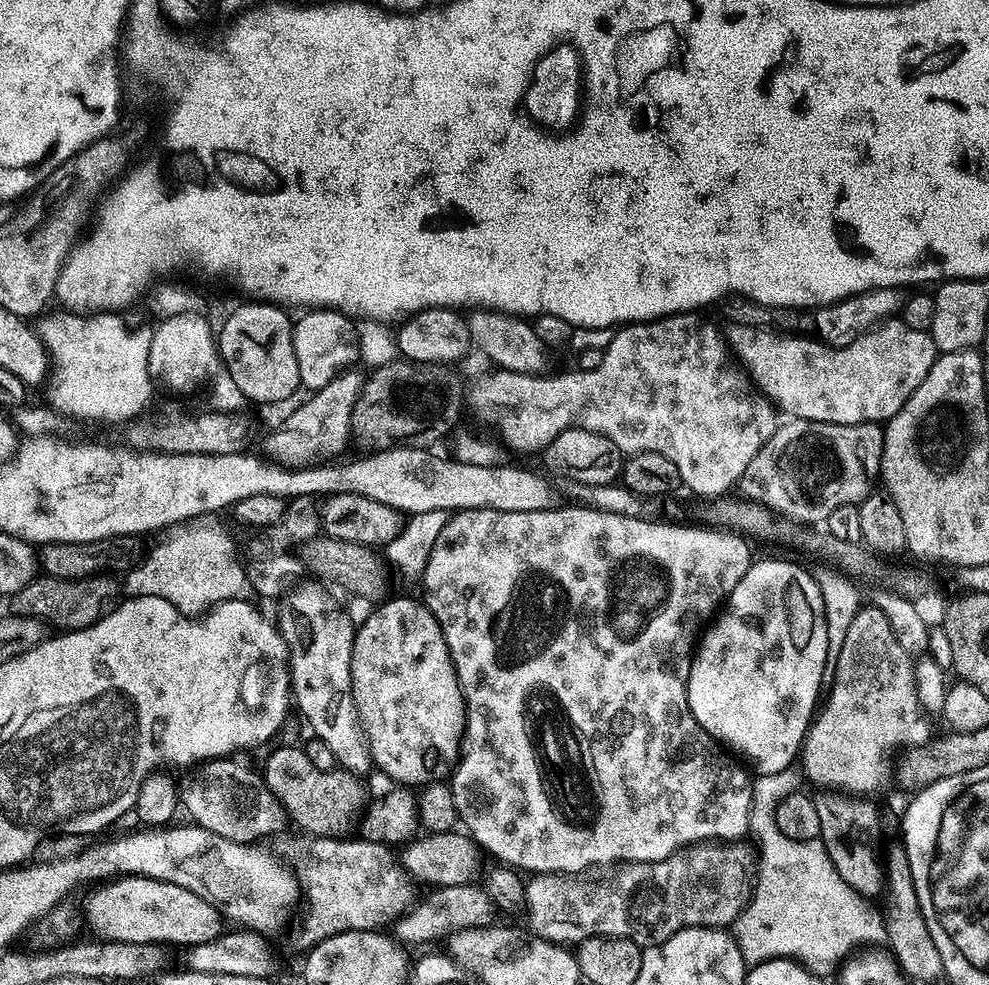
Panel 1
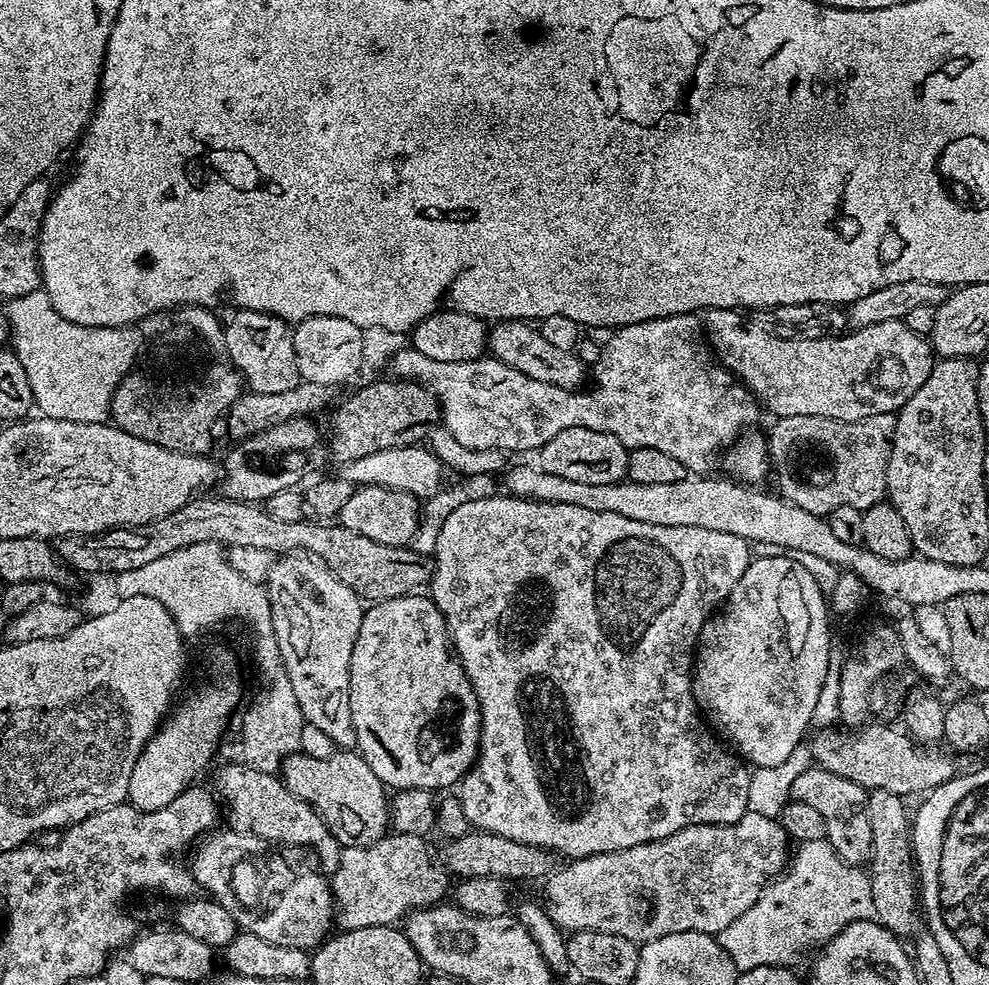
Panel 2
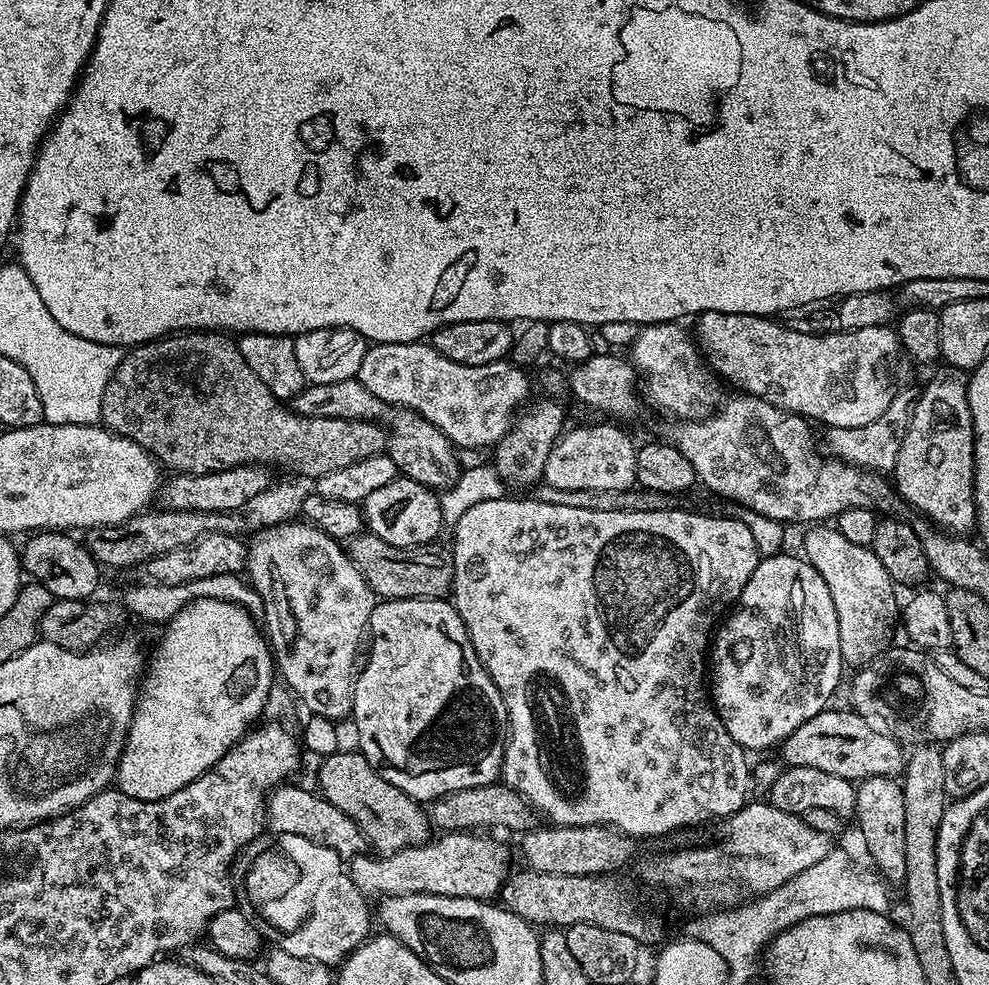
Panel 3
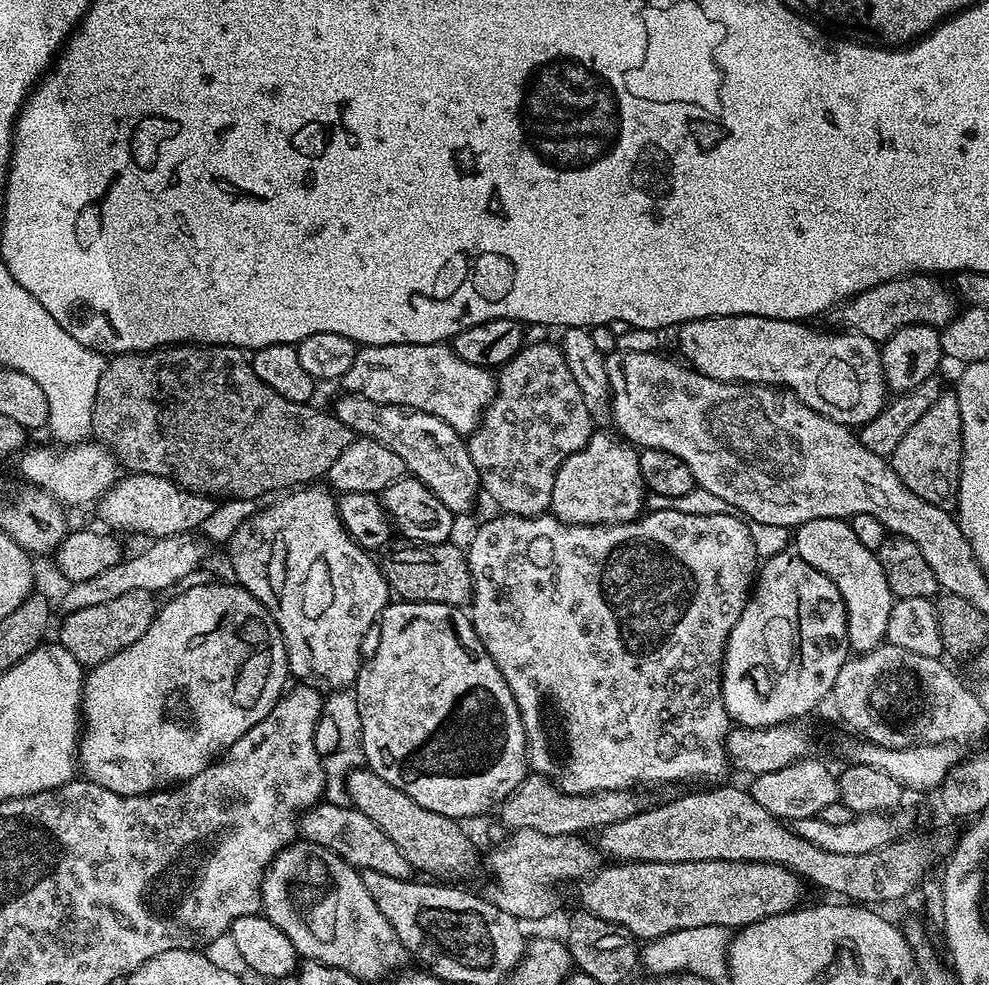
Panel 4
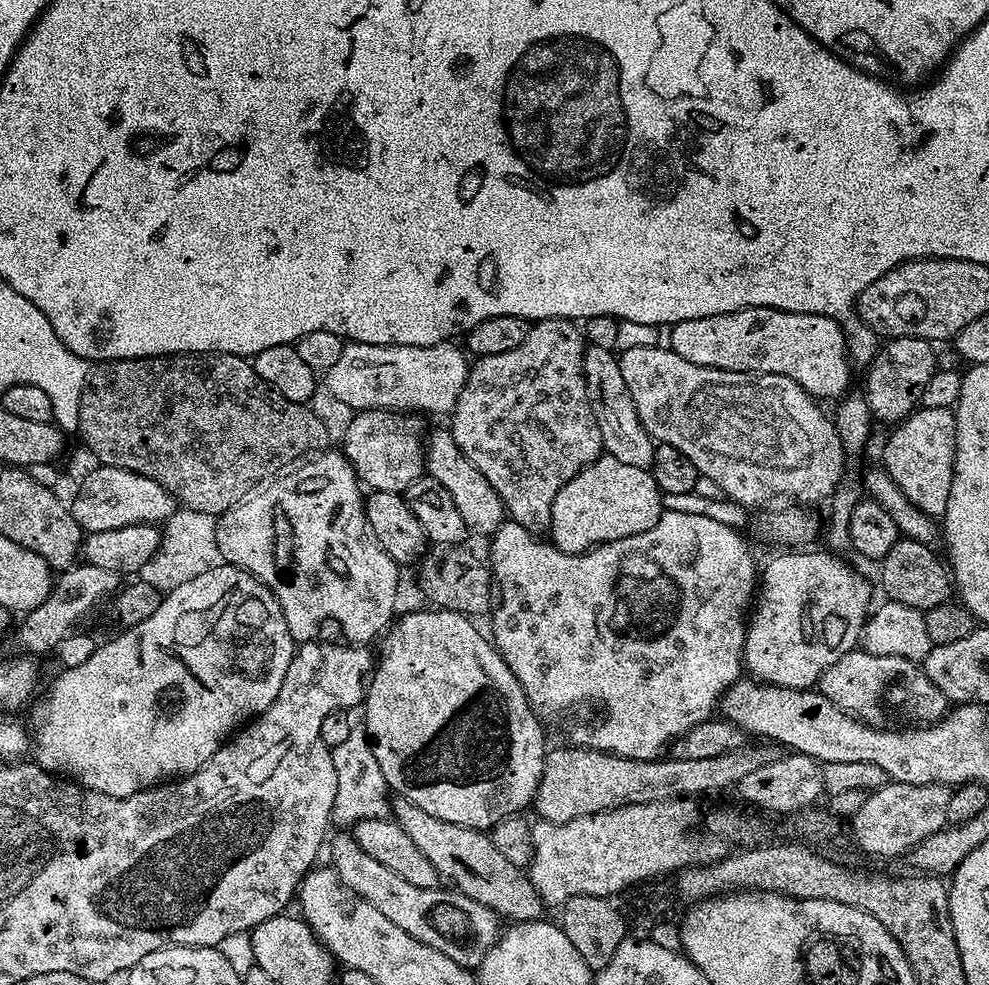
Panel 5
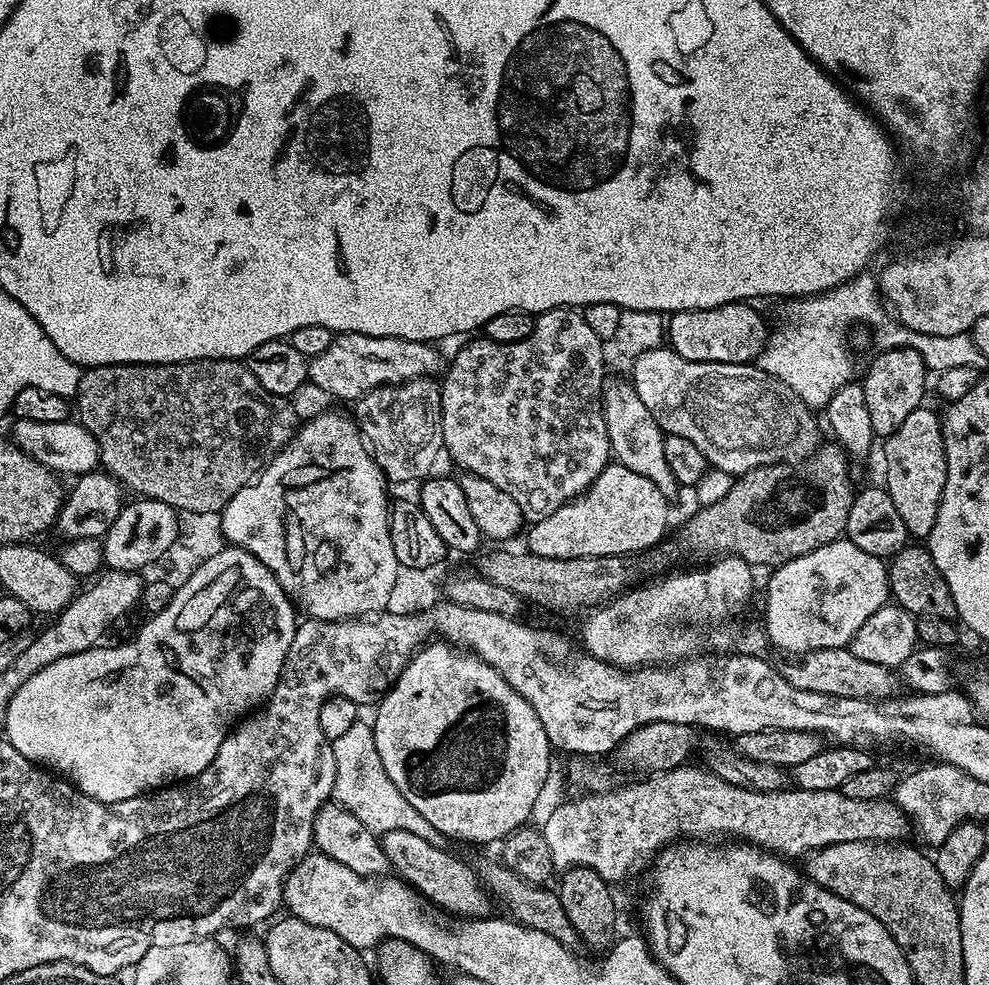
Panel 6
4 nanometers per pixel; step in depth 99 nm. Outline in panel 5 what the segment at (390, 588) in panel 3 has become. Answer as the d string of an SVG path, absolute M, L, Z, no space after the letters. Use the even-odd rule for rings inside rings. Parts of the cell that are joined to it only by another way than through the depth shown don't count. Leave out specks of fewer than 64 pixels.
M441 544L425 551L419 561L418 588L429 600L429 605L445 612L460 612L469 618L477 618L489 611L494 604L494 577L489 565L480 560L468 560L467 547Z

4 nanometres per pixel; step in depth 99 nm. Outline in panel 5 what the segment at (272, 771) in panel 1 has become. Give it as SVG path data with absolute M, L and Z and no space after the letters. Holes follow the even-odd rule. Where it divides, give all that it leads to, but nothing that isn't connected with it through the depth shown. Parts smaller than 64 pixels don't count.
M403 798L395 801L394 819L403 832L410 834L410 842L430 858L430 866L434 866L445 881L449 880L447 883L455 891L474 898L474 902L482 902L482 906L494 910L497 916L508 922L538 920L545 915L544 899L536 893L527 871L514 866L514 862L498 850L487 831L442 822L442 818L426 814L426 810Z

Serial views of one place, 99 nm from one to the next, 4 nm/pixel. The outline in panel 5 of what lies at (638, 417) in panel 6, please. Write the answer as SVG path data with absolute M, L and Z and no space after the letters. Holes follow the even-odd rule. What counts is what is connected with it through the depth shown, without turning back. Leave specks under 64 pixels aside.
M602 346L585 347L584 378L594 417L601 430L603 451L618 458L618 462L626 462L626 466L651 469L656 444L652 435L642 426L634 402L630 398L630 390L626 390L626 380L622 378L617 353L613 350L602 350Z

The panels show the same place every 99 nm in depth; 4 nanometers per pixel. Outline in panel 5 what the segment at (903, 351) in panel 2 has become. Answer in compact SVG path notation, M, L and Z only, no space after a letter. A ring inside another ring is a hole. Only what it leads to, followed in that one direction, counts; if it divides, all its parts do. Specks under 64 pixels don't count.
M739 308L737 312L714 314L706 318L690 318L686 322L678 322L671 325L670 332L672 332L672 341L670 341L672 351L686 358L686 362L694 362L698 366L710 366L731 372L778 374L798 382L808 391L809 396L819 398L821 401L839 401L852 384L854 368L849 361L843 330L838 321L828 316L783 312L777 308Z

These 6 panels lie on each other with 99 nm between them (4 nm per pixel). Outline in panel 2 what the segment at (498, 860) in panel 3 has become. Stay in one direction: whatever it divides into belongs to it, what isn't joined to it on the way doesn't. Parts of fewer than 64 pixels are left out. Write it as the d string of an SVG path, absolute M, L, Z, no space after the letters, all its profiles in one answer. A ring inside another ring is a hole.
M396 832L365 848L344 848L334 868L336 873L330 876L339 927L395 925L415 909L441 903L450 892L450 876L443 863L432 857L428 842L422 836Z

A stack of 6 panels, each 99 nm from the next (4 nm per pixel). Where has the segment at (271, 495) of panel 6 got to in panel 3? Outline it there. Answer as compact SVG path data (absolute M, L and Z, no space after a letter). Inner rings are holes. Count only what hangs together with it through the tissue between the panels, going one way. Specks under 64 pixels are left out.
M296 523L261 527L256 532L257 536L247 541L246 576L256 593L264 599L262 616L268 619L266 639L272 650L275 667L279 675L280 672L284 675L283 683L290 689L291 695L299 703L301 700L313 716L335 722L347 720L352 714L352 686L358 668L356 651L360 648L360 639L365 639L368 619L378 600L358 566L337 541L331 540L315 524Z

